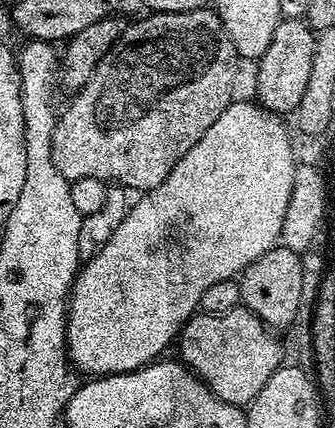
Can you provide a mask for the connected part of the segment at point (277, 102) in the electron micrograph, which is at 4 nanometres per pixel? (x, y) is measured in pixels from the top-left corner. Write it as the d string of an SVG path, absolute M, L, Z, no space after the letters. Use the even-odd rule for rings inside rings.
M283 19L271 35L270 45L255 61L257 67L256 104L274 115L289 115L299 107L303 91L307 91L307 79L311 79L313 62L313 43L315 33L304 20Z

